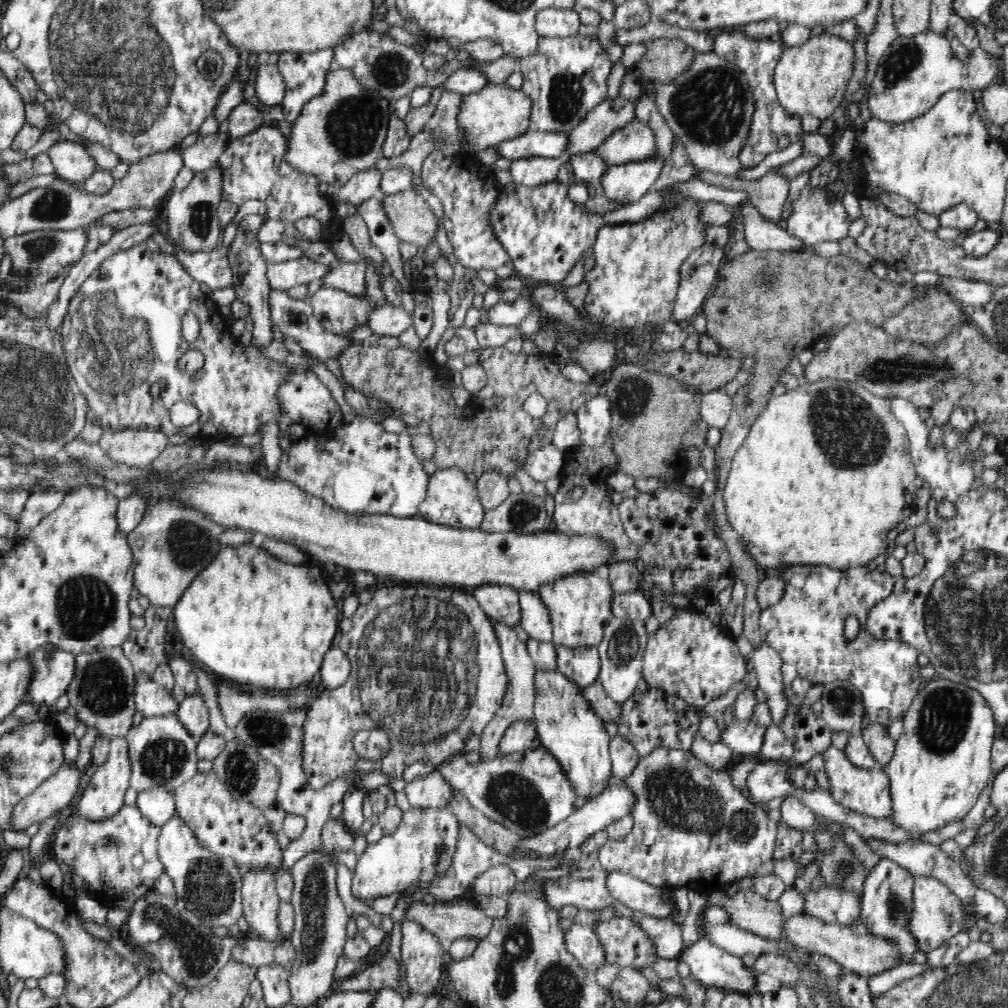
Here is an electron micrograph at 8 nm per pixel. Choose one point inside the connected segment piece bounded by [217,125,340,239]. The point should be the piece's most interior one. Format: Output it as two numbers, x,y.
253,167

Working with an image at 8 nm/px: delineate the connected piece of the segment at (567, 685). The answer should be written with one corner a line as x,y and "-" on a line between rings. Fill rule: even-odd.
557,669
536,670
534,688
539,691
533,702
537,738
561,764
575,794
587,796
590,800
613,780
609,755
611,739
604,727
605,722
594,712
591,702
584,698
583,689

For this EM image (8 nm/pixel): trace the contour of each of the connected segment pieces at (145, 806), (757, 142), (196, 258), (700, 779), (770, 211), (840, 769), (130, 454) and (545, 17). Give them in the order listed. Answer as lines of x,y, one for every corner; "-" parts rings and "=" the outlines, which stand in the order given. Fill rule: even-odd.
149,788
137,793
135,806
154,826
162,826
175,812
175,796
164,788
=
734,32
715,35
714,53
732,62
745,76
752,89
755,100
755,112
747,140
739,152
739,161
746,168
758,166
771,152
784,150
786,146
801,140
806,134
798,115
790,115
780,105
774,87
774,70
784,52
785,45
781,40
750,40
=
229,222
222,228
221,244
212,252
177,251
177,258
188,274
206,284
212,293
233,291
233,274
226,252
236,235
236,224
=
656,747
649,755
639,757
631,775
620,781
634,791
638,801
632,810
632,830
624,840
608,840
599,848
604,874
622,871
654,886
682,887
717,896
724,894
732,882
754,875
764,862
773,858
779,823
768,818
765,806
744,798
732,785
730,775
710,769
691,750
=
704,170
699,172
699,176
700,181
716,188
748,193
751,203
764,217
764,221
770,221
774,225
780,224
782,211
786,204
786,195
789,194
789,182
778,171
770,171
759,180
753,181
741,179
737,174
730,177
=
834,745
823,752
823,759
826,774
833,788
831,794
838,804
872,818
890,818
893,814
893,801
890,797
890,781
885,768
875,766
873,769
866,769
857,766
846,756
844,750
=
154,430
106,432
98,440
99,447
112,461
129,467
144,468
167,447
168,436
=
572,8
569,11
544,9
536,15
535,28
538,38
569,37
578,32
580,23
577,8

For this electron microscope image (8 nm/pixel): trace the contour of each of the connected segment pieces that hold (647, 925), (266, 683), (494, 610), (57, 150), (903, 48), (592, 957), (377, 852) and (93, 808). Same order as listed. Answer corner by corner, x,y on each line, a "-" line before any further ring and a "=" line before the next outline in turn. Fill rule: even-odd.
648,915
638,916
638,921
643,932
650,936
650,942
654,944
658,957
668,960
680,959
684,942
679,923
672,919
=
256,543
238,548
224,547
214,562
193,581
172,609
174,622
184,646
209,674
250,684
254,689
260,686
288,690
311,684
313,677
320,673
324,653
331,649
340,623
337,619
340,608
324,581
322,568
285,564
=
483,585
472,594
489,618
512,627
520,620
519,592
514,588
=
60,141
48,153
55,166
56,177
71,185
83,186
99,168
93,156
74,141
=
924,30
916,36
898,36
880,60
874,82
867,90
867,102
873,118
901,124
920,117
938,99
953,90
970,94
983,91
1002,72
1002,59
994,60
985,50
976,48
966,60
954,57
950,41
940,32
=
572,923
569,929
564,933
564,944
566,945
567,951
581,964
583,968
588,971
595,972
596,968
599,966
604,966
604,960
606,960
606,955
604,955
604,949
600,947
600,941
596,937
596,933
592,933
591,925
582,925
=
431,807
428,809
411,808
403,812
398,828
388,836
384,835
375,844
368,843
365,852
357,860
351,884
351,893
355,898
387,898
392,892
402,892
410,888
428,888
434,880
442,878
456,854
459,839
460,822
449,807
=
125,737
114,738
110,743
108,760
97,766
90,782
82,792
77,814
87,820
98,822
98,820
105,820
108,816
118,813
124,806
124,796
128,790
130,779
131,760
129,759
127,739

